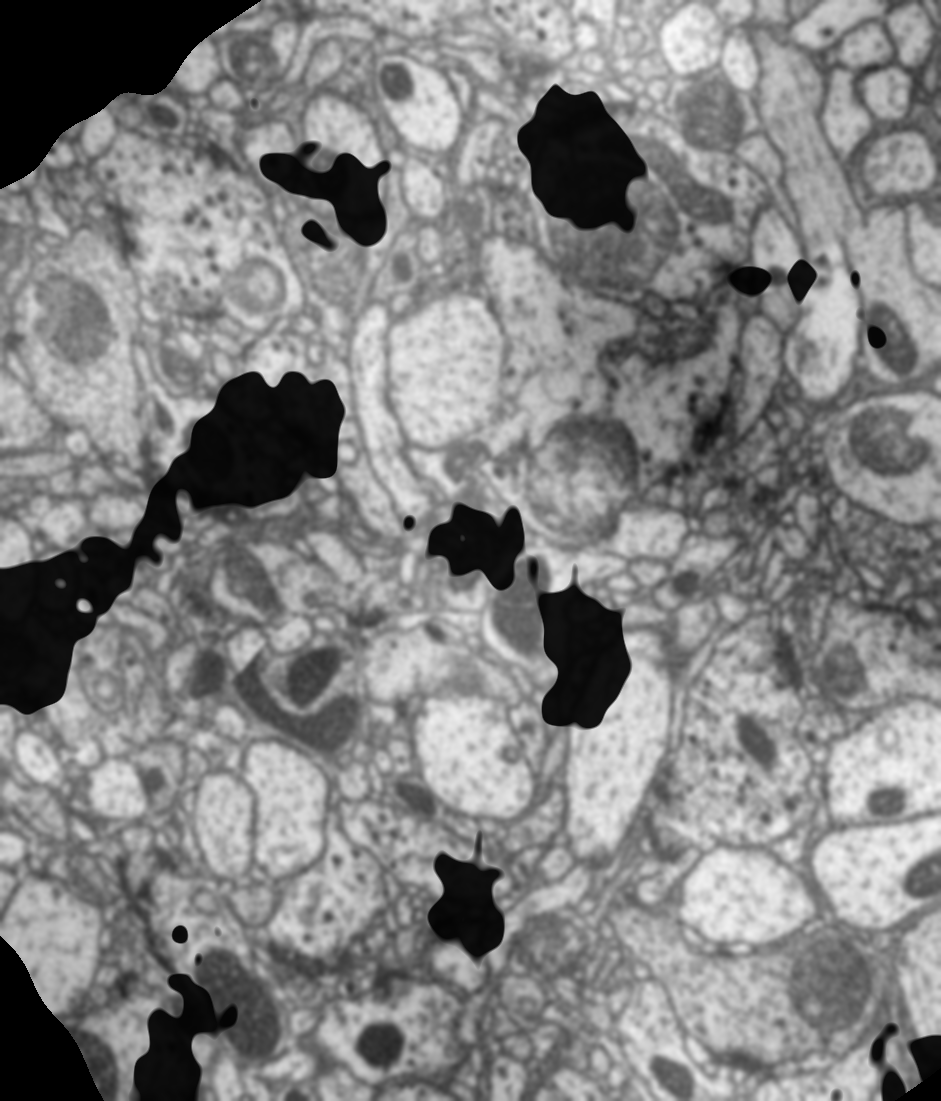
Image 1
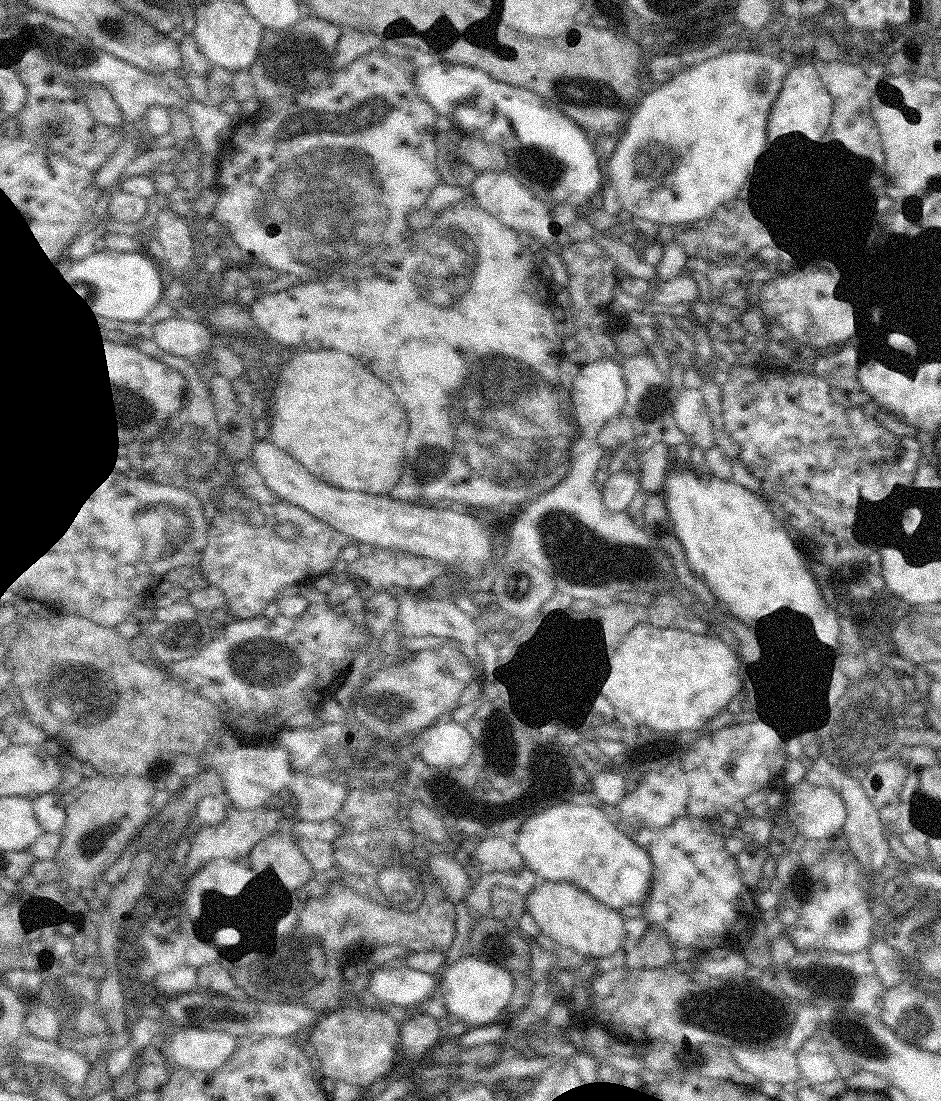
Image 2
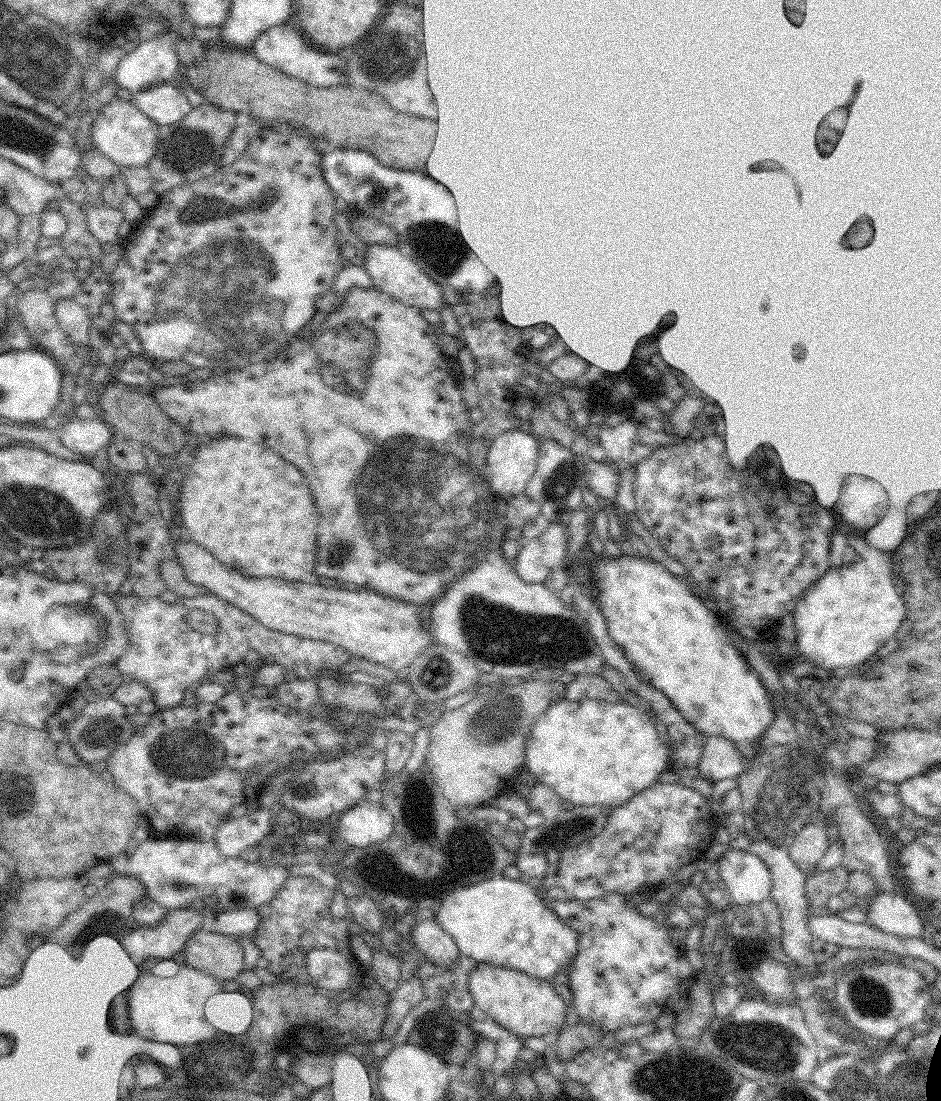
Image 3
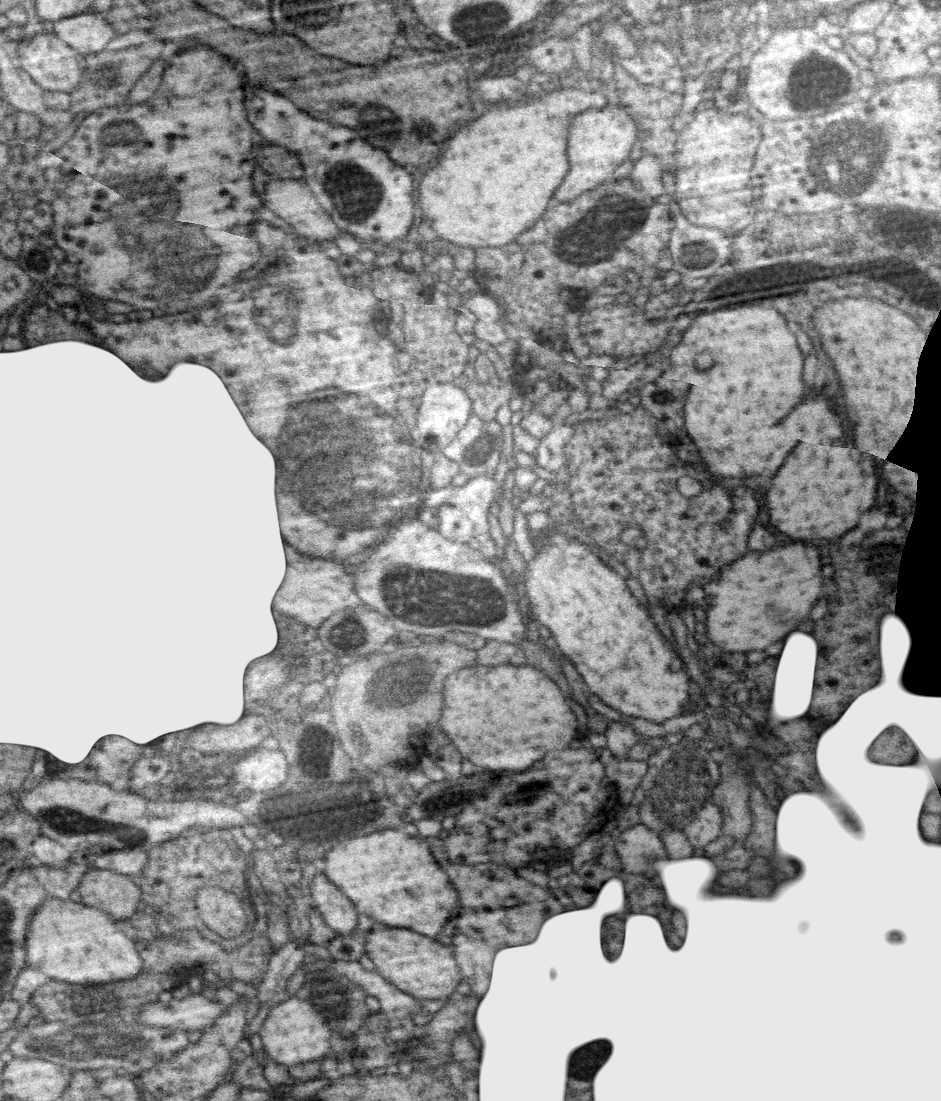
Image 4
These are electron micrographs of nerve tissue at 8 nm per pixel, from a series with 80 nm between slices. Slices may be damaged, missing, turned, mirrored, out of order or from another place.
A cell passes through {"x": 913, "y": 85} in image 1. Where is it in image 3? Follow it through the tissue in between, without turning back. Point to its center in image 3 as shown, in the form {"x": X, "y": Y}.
{"x": 265, "y": 1}

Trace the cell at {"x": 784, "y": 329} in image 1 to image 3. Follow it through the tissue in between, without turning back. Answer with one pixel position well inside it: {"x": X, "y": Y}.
{"x": 370, "y": 231}

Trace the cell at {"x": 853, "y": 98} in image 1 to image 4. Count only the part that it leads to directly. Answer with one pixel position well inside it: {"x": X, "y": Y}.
{"x": 246, "y": 6}

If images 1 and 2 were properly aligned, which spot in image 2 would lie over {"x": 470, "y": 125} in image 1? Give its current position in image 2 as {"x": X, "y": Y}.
{"x": 160, "y": 258}

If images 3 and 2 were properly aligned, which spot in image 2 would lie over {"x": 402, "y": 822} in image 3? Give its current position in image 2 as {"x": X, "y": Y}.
{"x": 476, "y": 740}

